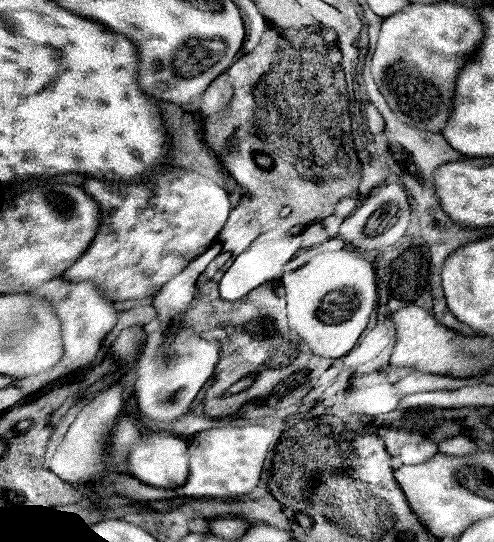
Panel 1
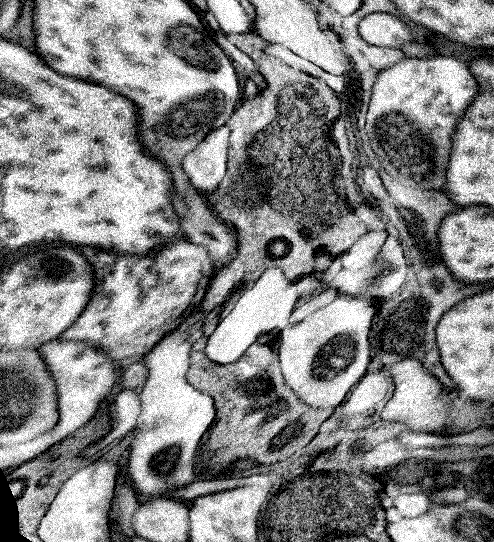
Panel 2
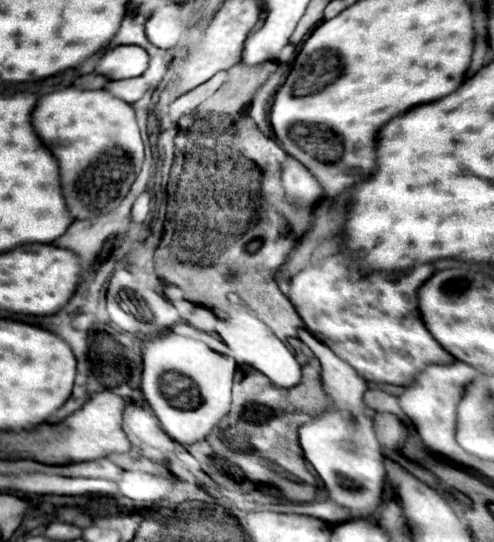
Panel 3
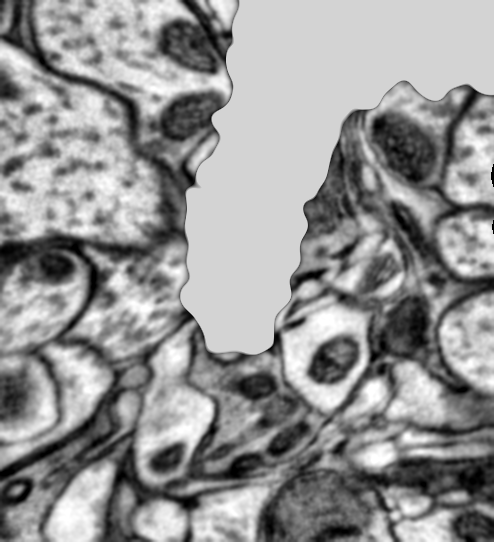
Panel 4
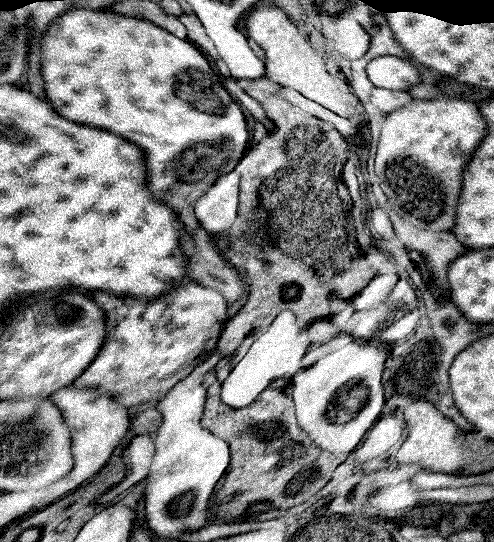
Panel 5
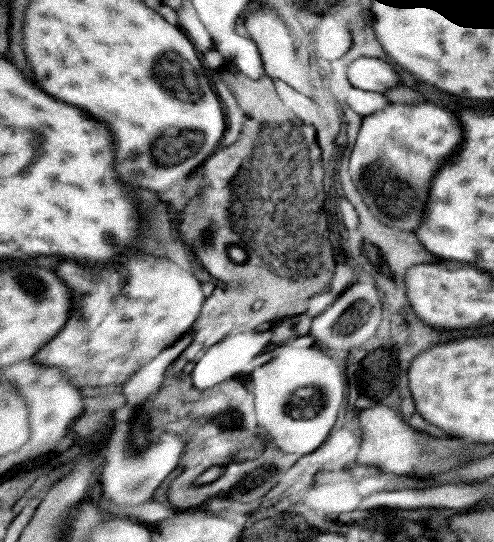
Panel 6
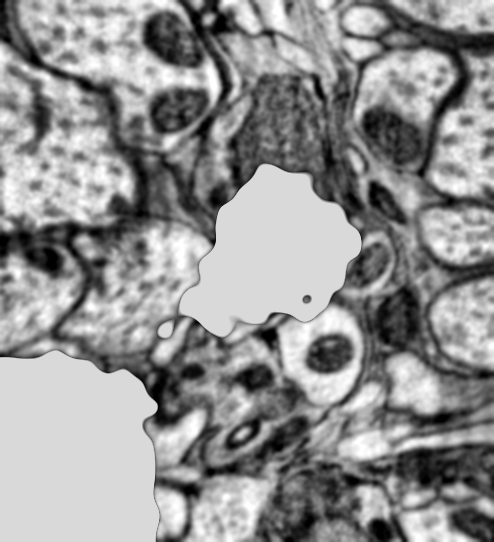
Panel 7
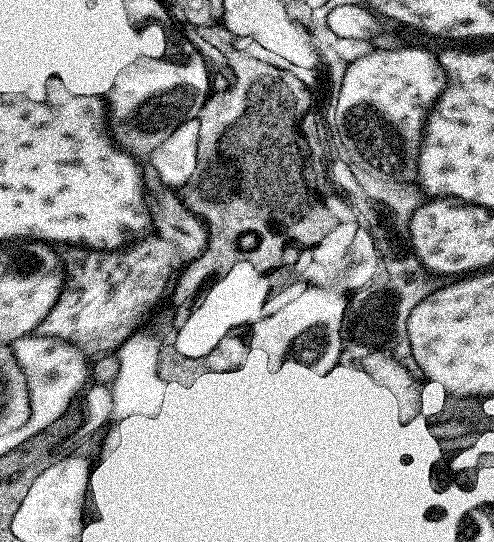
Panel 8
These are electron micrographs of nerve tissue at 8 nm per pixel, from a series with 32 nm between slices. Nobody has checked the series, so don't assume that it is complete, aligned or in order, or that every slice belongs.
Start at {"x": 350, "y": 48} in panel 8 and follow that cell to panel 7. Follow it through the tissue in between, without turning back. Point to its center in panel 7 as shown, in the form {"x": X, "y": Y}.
{"x": 361, "y": 50}

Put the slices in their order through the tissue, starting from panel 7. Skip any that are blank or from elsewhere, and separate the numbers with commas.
7, 6, 1, 3, 4, 5, 2, 8

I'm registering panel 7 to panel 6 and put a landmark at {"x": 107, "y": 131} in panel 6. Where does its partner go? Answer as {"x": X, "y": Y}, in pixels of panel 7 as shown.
{"x": 108, "y": 100}

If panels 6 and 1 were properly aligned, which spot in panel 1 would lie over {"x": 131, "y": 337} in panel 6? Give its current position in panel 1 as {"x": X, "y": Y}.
{"x": 161, "y": 249}

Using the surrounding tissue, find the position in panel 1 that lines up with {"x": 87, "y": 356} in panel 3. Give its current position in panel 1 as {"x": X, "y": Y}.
{"x": 429, "y": 269}

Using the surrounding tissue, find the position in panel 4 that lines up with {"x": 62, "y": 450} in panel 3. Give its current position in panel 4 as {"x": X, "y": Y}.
{"x": 453, "y": 416}

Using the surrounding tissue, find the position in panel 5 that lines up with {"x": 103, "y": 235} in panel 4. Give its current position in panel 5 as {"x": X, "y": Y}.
{"x": 115, "y": 281}

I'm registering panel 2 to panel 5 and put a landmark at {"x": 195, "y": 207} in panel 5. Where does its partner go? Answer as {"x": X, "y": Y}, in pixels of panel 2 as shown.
{"x": 184, "y": 162}

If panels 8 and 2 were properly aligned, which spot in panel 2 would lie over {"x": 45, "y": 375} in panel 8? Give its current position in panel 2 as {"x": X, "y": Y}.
{"x": 73, "y": 380}

